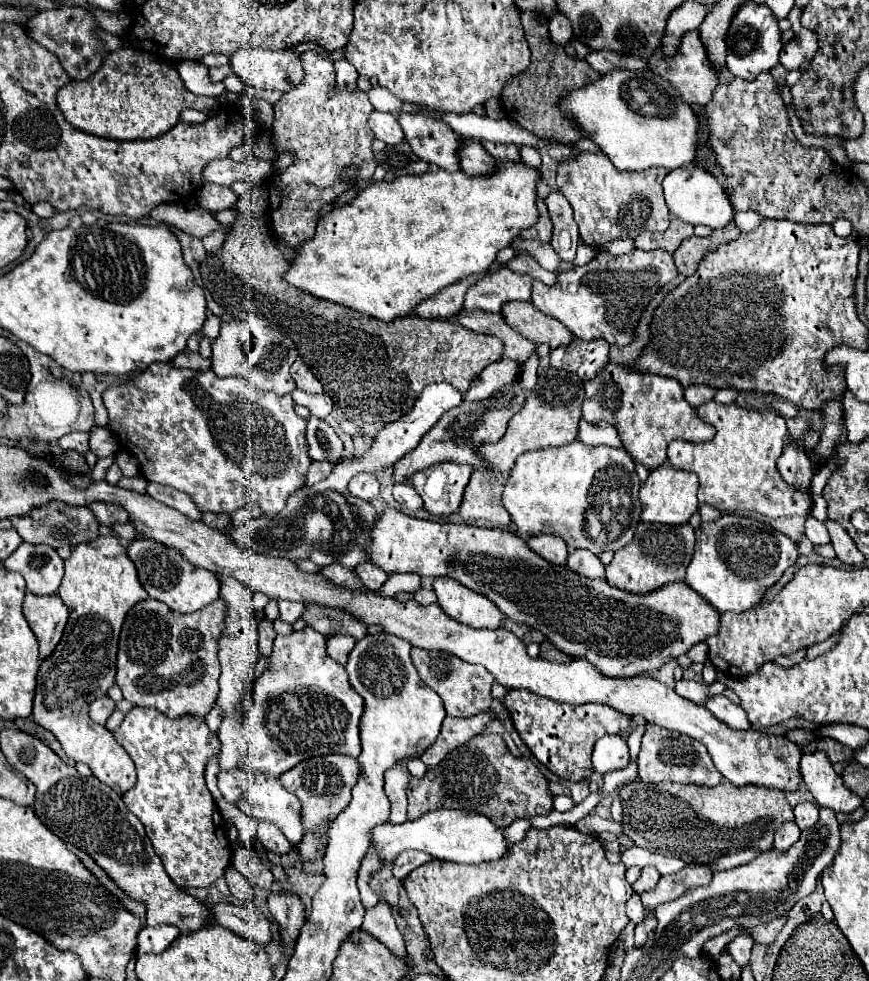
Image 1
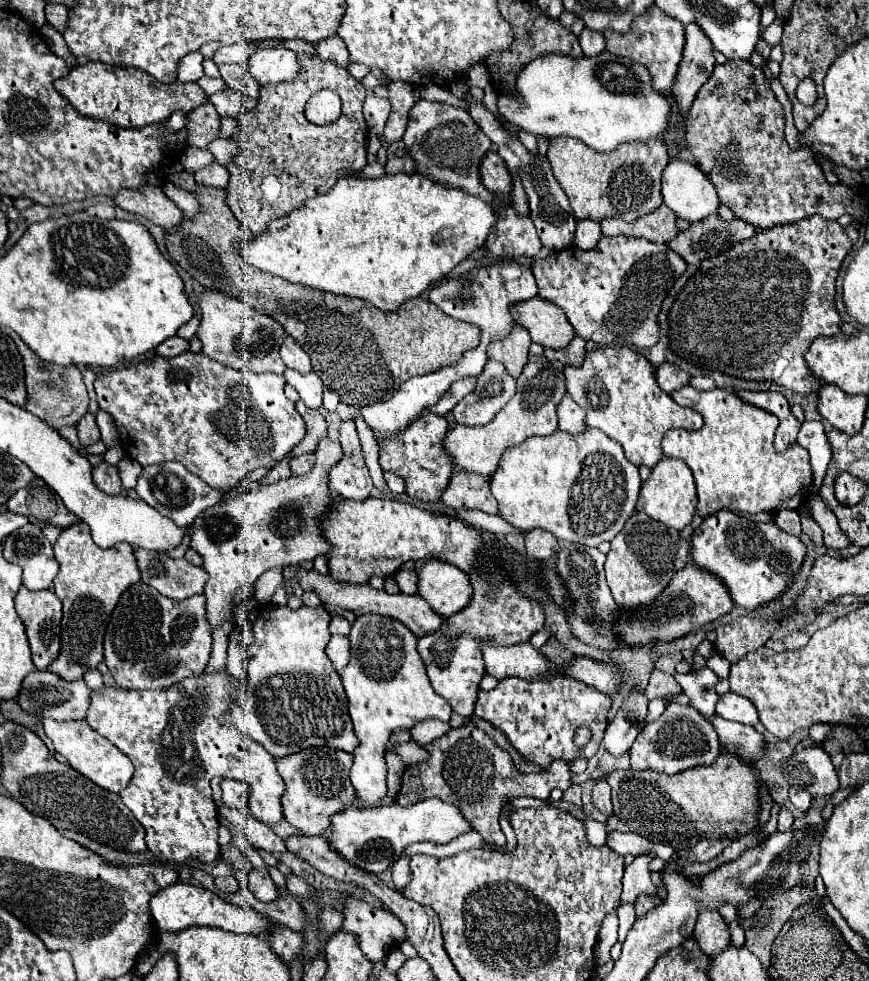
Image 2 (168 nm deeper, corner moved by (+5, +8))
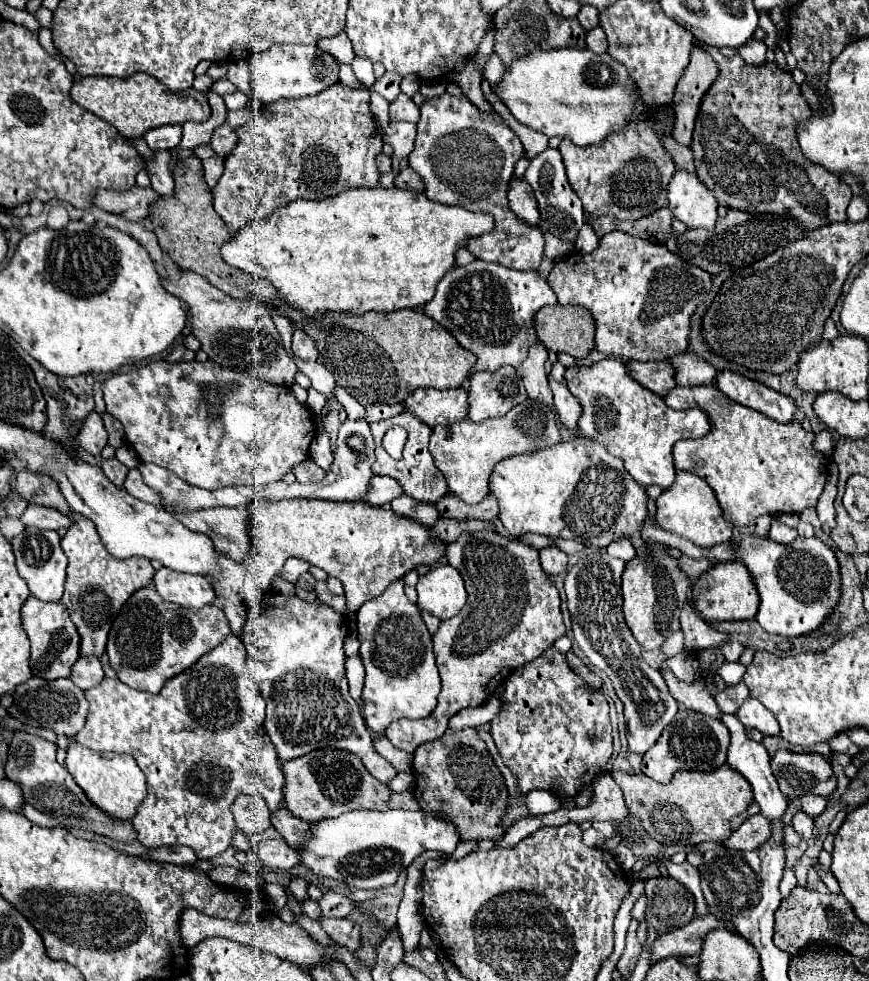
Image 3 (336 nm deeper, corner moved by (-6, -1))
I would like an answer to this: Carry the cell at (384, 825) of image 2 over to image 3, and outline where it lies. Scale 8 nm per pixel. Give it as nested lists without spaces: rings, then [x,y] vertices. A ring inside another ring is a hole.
[[[355,810],[339,818],[327,818],[311,826],[311,840],[305,844],[301,864],[317,876],[345,882],[347,886],[373,890],[395,884],[397,876],[413,862],[423,850],[439,850],[445,854],[455,852],[461,834],[445,814],[433,812],[407,812],[407,810]]]

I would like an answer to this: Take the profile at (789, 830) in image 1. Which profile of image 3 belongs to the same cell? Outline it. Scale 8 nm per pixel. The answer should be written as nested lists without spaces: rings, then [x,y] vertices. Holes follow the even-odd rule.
[[[799,810],[799,812],[795,812],[791,826],[795,828],[795,832],[797,832],[803,840],[809,840],[809,838],[811,838],[811,832],[813,832],[813,818]]]

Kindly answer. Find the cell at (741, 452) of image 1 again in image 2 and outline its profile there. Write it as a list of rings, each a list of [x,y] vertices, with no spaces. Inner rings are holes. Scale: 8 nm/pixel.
[[[684,385],[670,393],[670,397],[680,405],[700,411],[704,417],[702,429],[671,429],[662,437],[664,455],[682,459],[696,479],[700,517],[714,515],[720,509],[744,513],[798,509],[804,503],[804,495],[806,499],[812,495],[810,455],[796,443],[784,453],[774,449],[778,419],[772,413],[744,403],[726,389],[698,391]]]

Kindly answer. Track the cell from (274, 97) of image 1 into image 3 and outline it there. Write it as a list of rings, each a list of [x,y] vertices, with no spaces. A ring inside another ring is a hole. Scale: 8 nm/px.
[[[237,60],[229,64],[229,72],[227,72],[227,80],[233,82],[247,98],[253,98],[253,86],[251,86],[251,68],[249,68],[249,60]]]

